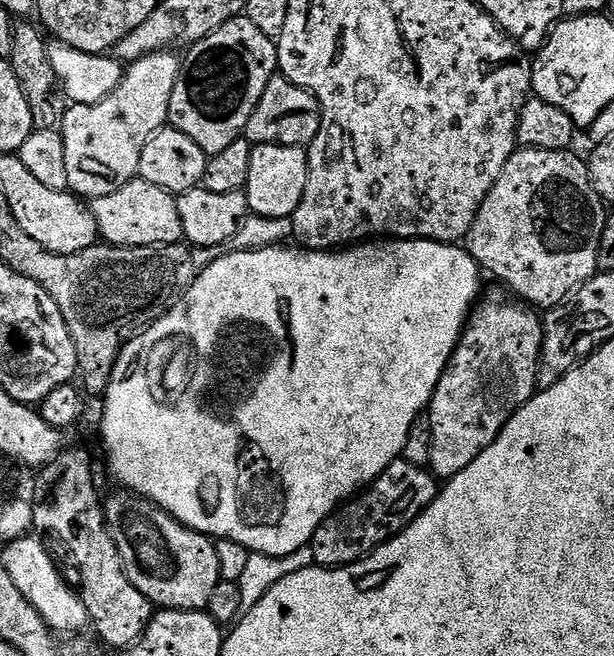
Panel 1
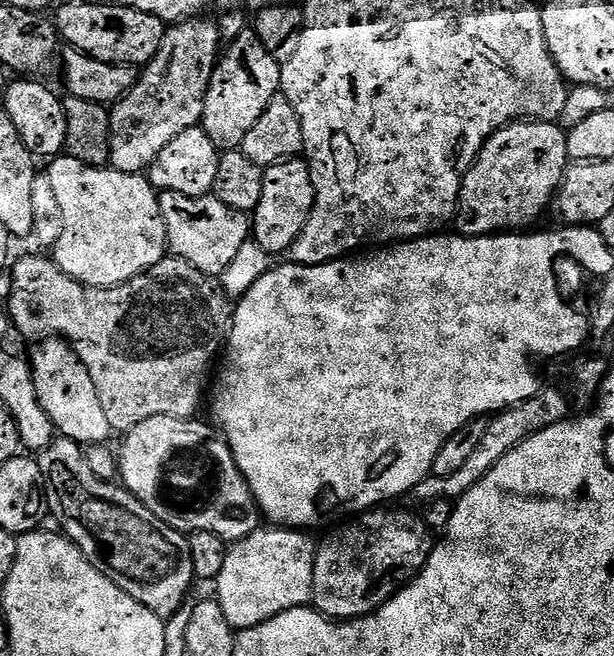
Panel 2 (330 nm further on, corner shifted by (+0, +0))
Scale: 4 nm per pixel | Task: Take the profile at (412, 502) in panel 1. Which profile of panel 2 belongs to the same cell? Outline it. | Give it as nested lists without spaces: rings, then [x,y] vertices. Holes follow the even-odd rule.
[[[380,506],[357,515],[333,527],[333,532],[316,544],[311,607],[317,612],[333,622],[369,616],[427,566],[434,547],[433,533],[424,524],[423,515],[396,507],[400,506]]]

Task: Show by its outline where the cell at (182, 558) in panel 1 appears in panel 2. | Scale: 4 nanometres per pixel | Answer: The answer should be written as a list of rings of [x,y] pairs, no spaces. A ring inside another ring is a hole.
[[[53,439],[39,453],[38,459],[44,475],[44,490],[48,493],[48,510],[61,524],[63,535],[76,544],[114,586],[142,602],[146,610],[161,618],[176,613],[189,599],[187,588],[196,580],[188,536],[166,526],[154,510],[147,508],[127,488],[119,483],[102,482],[102,478],[90,470],[84,448],[72,440]]]

